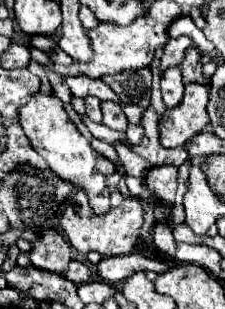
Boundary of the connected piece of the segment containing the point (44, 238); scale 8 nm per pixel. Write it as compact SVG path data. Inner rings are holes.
M45 230L33 244L33 252L29 258L39 270L65 274L71 262L71 246L69 242L65 242L59 230Z

